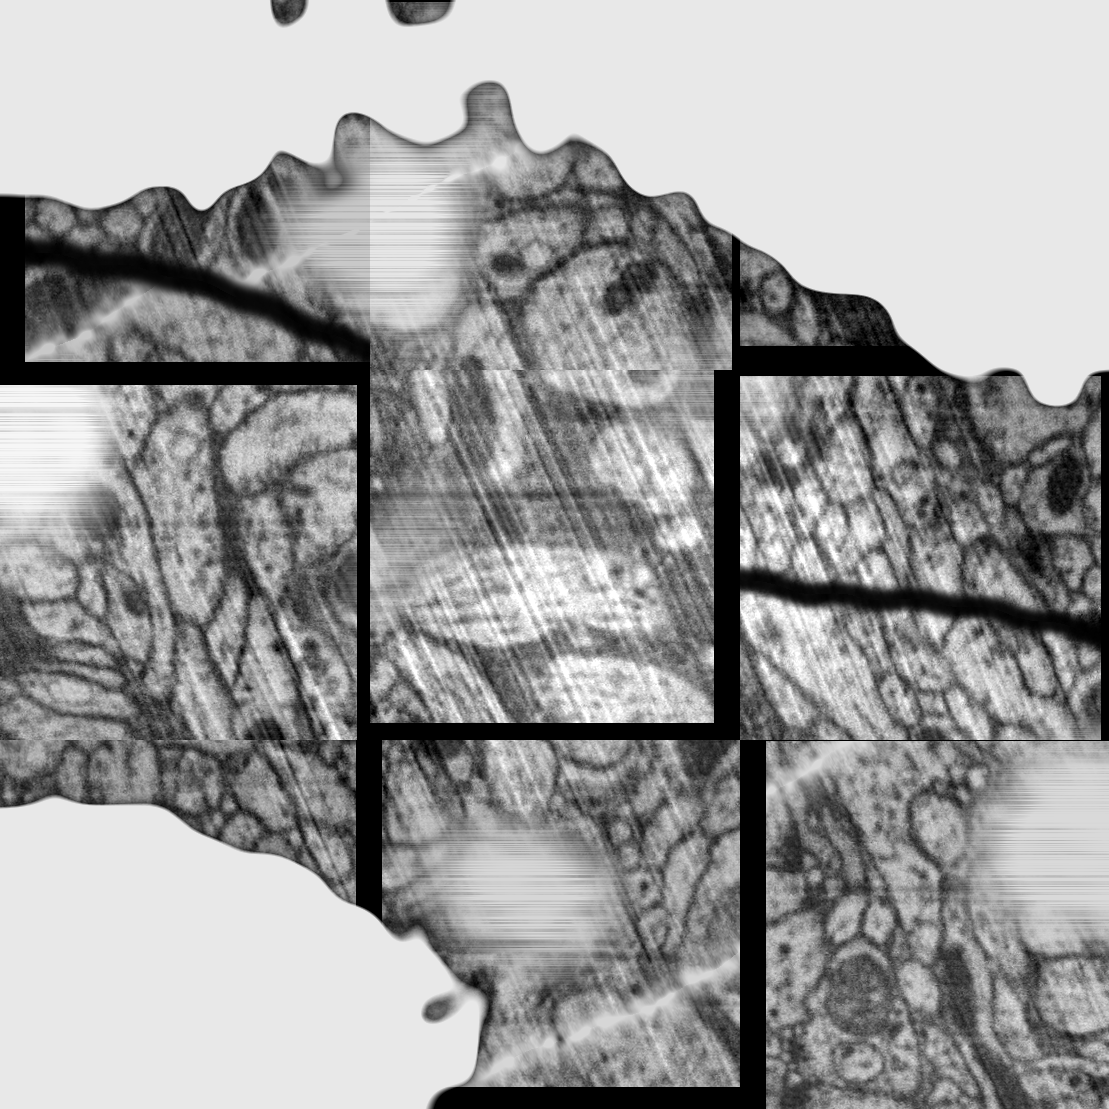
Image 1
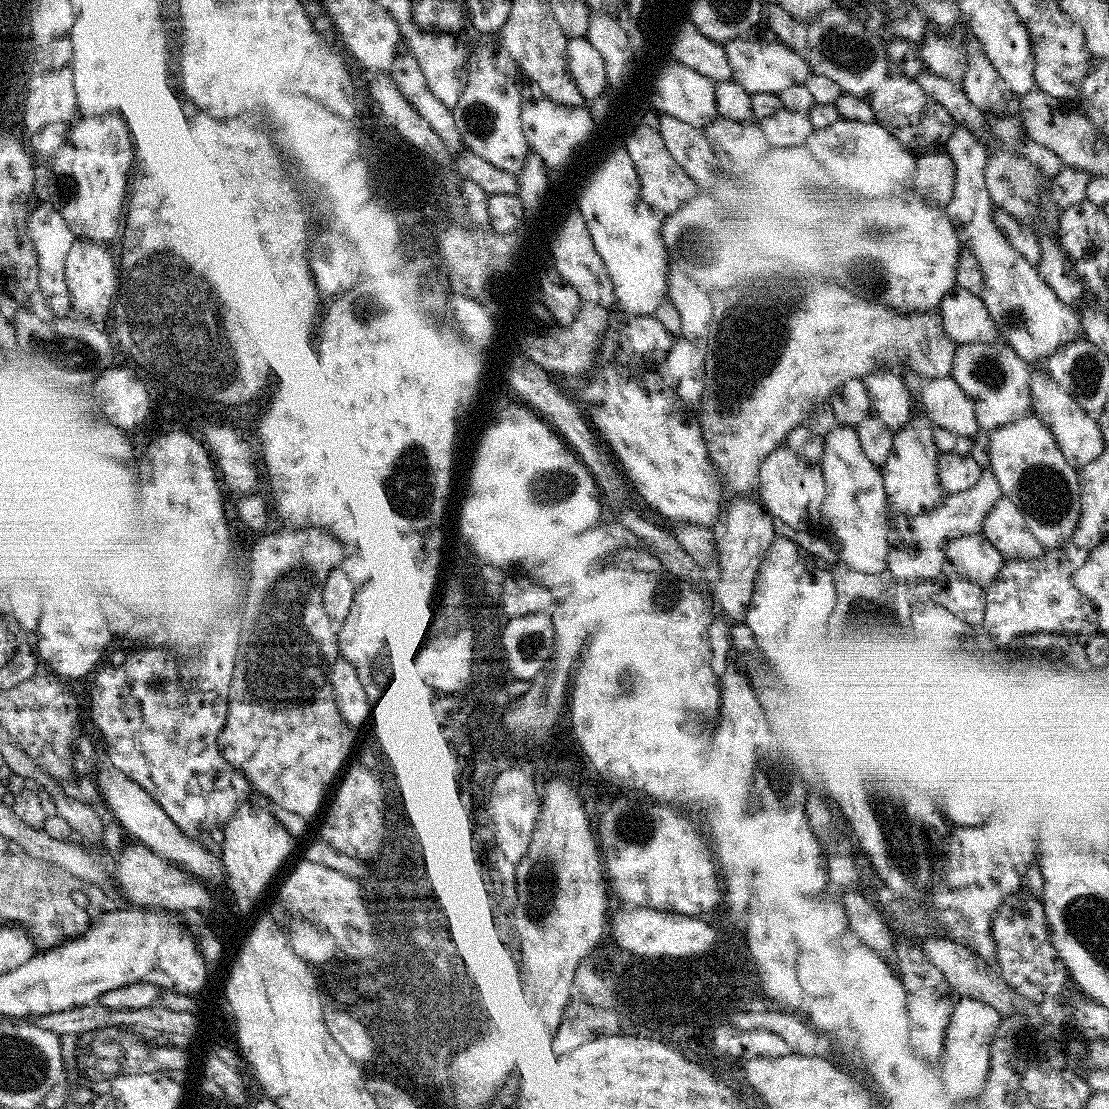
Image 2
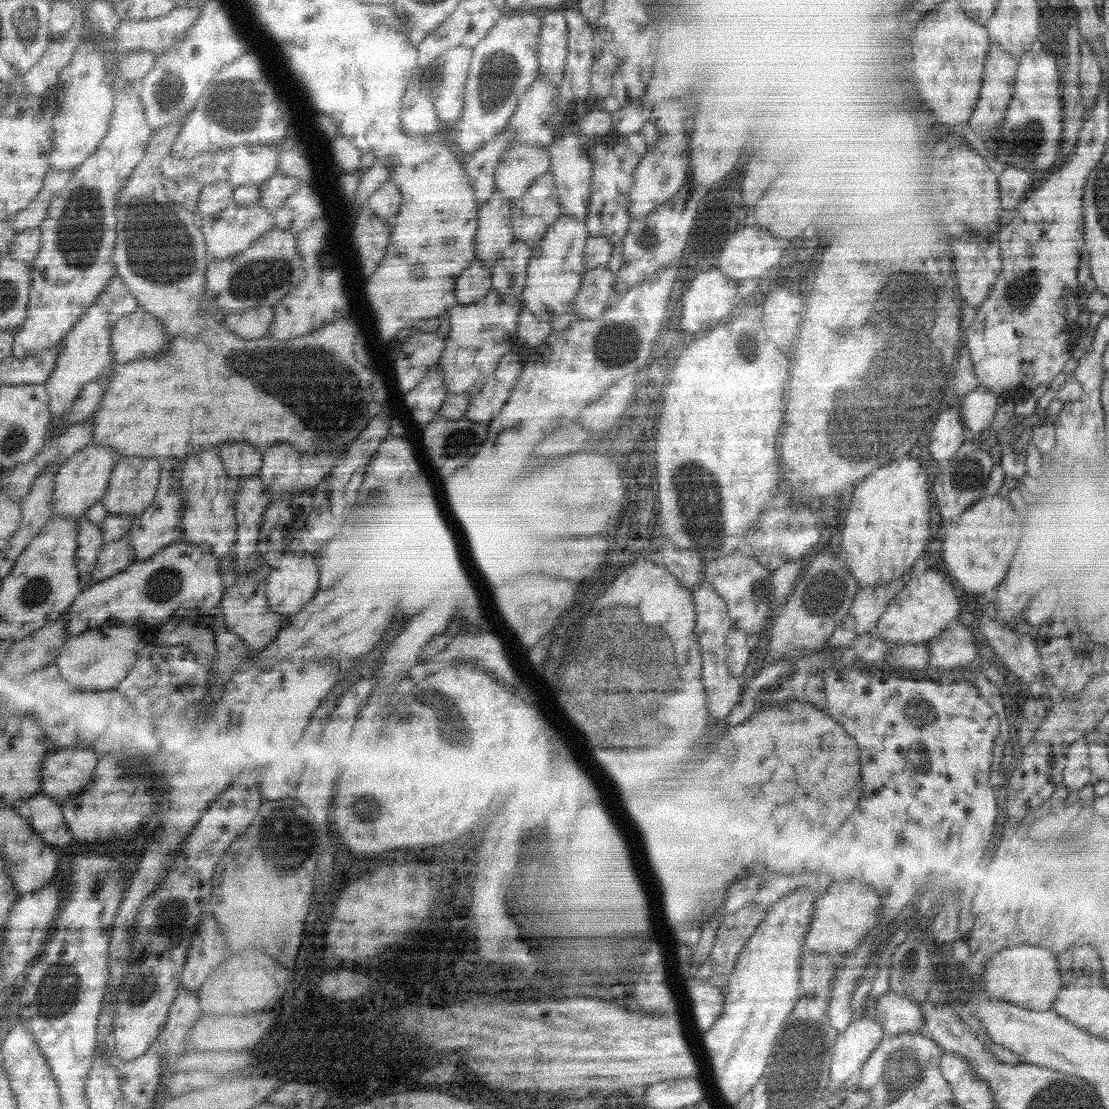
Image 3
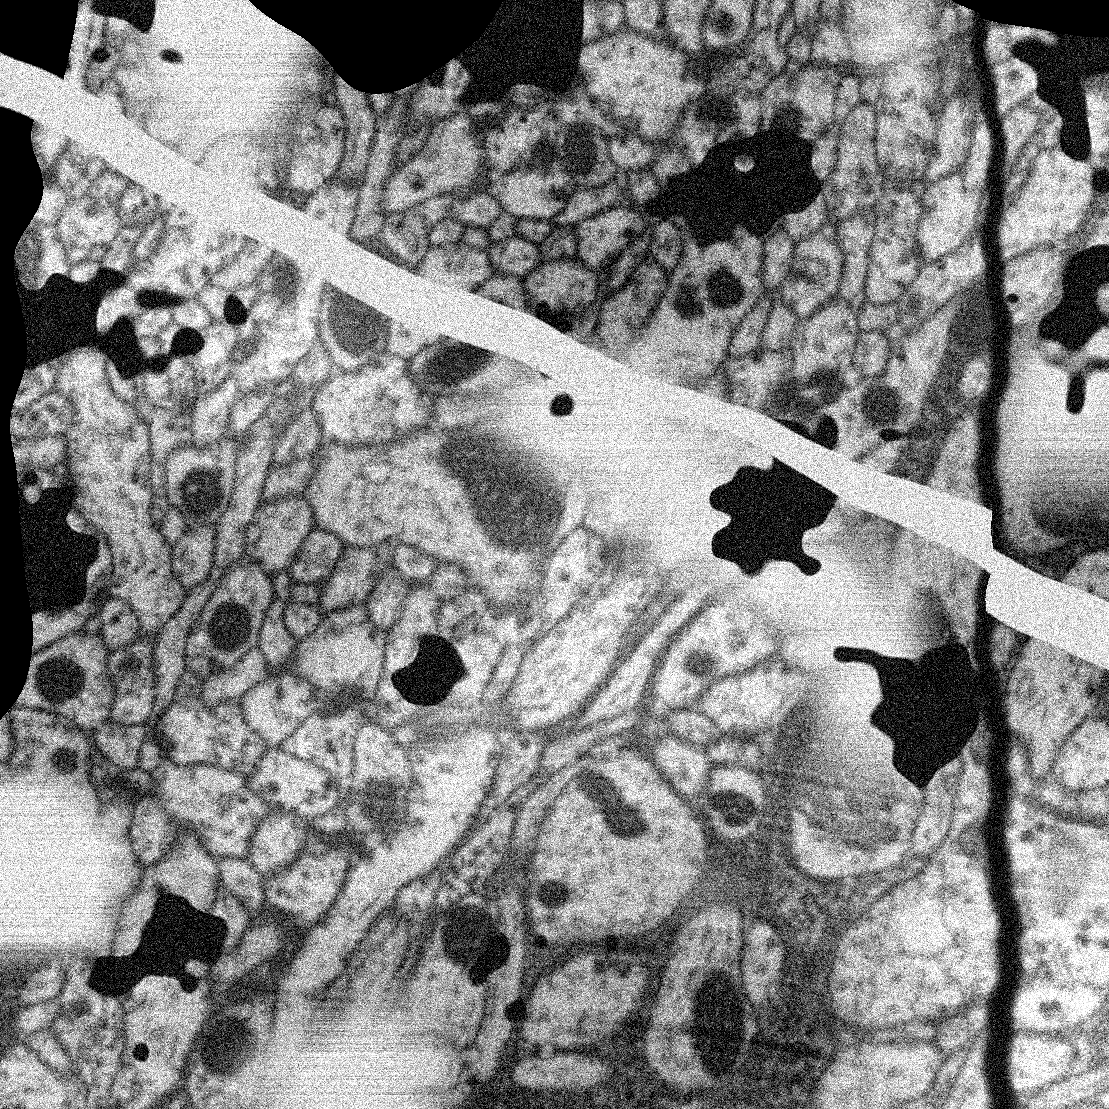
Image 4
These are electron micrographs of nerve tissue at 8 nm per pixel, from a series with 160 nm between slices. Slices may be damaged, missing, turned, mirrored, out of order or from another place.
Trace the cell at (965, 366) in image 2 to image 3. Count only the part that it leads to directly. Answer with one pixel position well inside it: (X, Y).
(83, 479)

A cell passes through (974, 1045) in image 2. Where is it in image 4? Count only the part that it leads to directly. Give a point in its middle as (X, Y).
(454, 769)

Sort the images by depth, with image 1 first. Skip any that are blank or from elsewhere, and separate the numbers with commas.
1, 3, 4, 2

